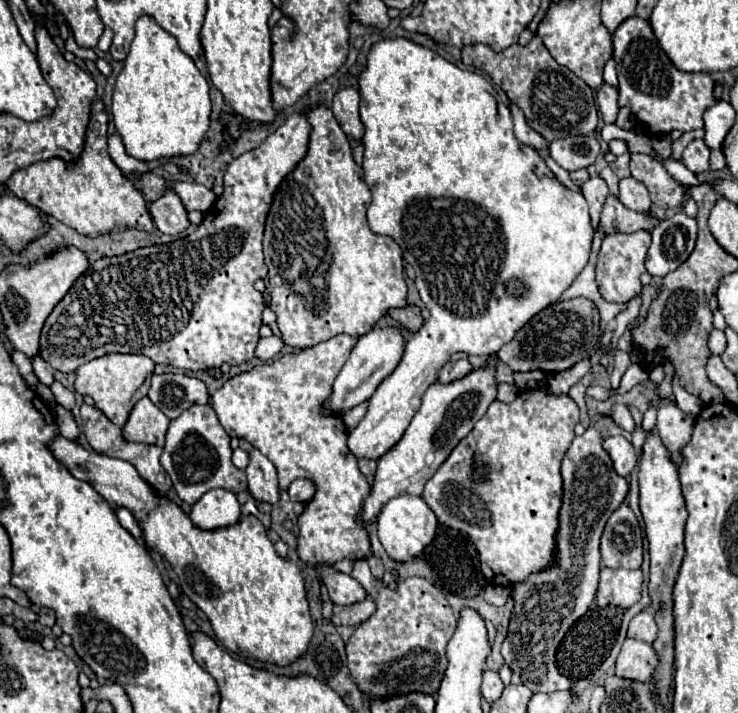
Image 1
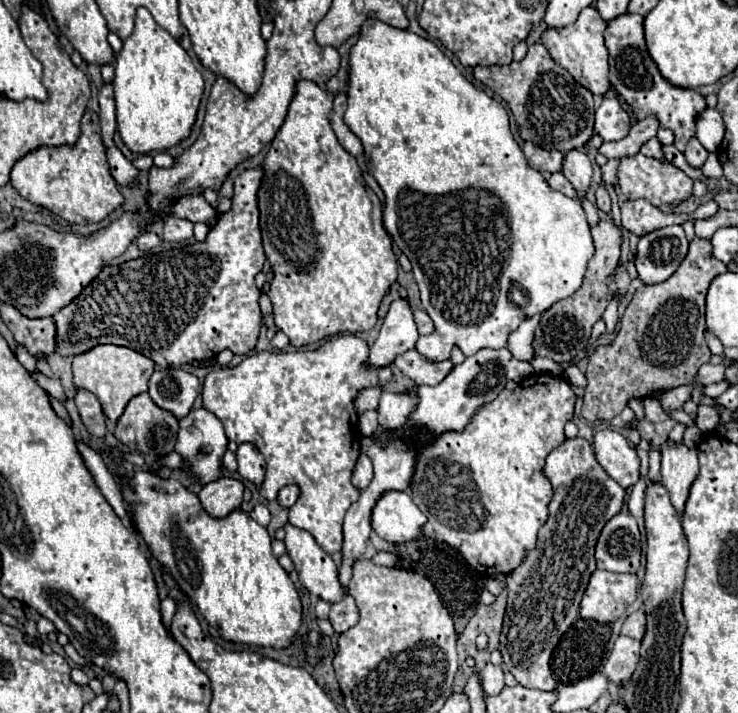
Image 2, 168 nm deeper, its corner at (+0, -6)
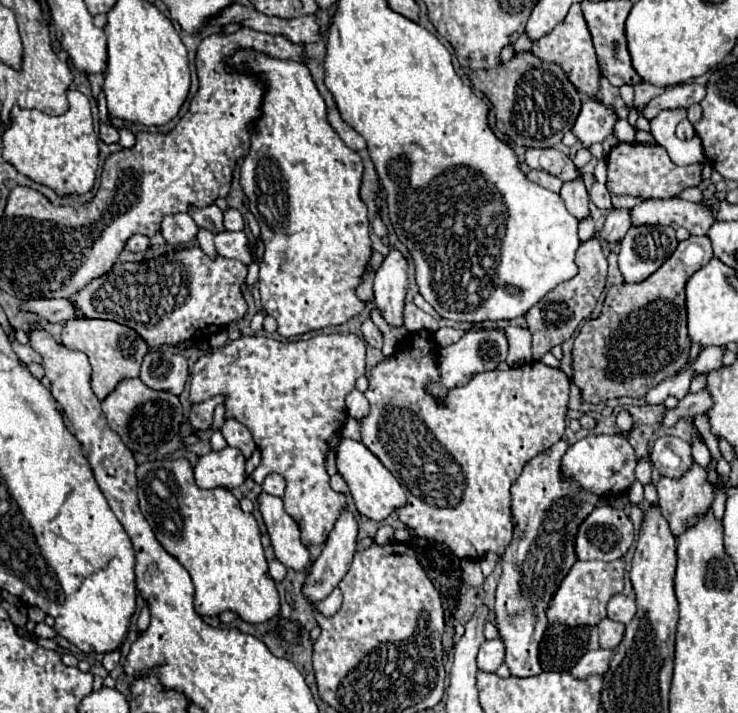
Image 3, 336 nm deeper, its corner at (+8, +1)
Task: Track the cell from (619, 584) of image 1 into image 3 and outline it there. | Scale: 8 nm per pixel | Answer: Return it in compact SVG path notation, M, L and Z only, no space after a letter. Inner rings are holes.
M576 561L562 583L558 585L556 593L552 595L546 617L548 623L564 623L570 627L576 625L598 625L602 617L606 617L606 601L614 595L620 593L624 587L624 561Z

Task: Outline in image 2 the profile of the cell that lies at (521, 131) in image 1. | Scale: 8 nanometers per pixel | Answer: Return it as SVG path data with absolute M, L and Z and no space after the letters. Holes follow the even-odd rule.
M524 142L522 152L524 152L528 164L532 168L536 168L538 172L542 172L542 174L548 174L548 172L554 174L554 172L562 170L564 154L558 152L558 150L544 150L544 148L534 146L532 142Z

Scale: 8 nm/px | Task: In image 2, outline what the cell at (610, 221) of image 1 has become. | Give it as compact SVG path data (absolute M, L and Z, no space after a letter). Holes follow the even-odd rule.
M612 218L608 220L600 220L594 228L592 228L592 238L594 238L594 246L596 246L596 254L592 256L584 282L582 286L566 300L556 302L550 310L546 310L542 314L540 326L534 334L534 356L546 356L554 362L568 362L580 348L584 348L584 344L590 338L590 330L594 326L594 322L598 322L608 306L606 302L606 294L608 294L608 276L614 272L616 264L620 262L620 252L622 252L622 228L614 224Z

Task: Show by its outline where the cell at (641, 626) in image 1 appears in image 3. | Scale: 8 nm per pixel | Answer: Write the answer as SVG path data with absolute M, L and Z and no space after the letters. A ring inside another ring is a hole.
M622 593L610 597L608 605L606 605L606 611L608 611L608 617L612 621L620 621L624 625L628 625L636 613L636 603L632 597L626 597Z

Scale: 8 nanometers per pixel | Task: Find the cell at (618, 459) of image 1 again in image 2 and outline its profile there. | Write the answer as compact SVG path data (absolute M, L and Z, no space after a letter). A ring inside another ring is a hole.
M614 430L596 432L594 450L600 466L622 488L630 488L640 478L640 460L636 456L636 450L622 434Z

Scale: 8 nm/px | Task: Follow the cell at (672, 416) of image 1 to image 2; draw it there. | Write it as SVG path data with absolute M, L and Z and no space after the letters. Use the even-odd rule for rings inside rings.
M666 440L662 444L662 484L670 492L672 504L680 514L694 476L698 476L696 450L688 448L684 442Z

